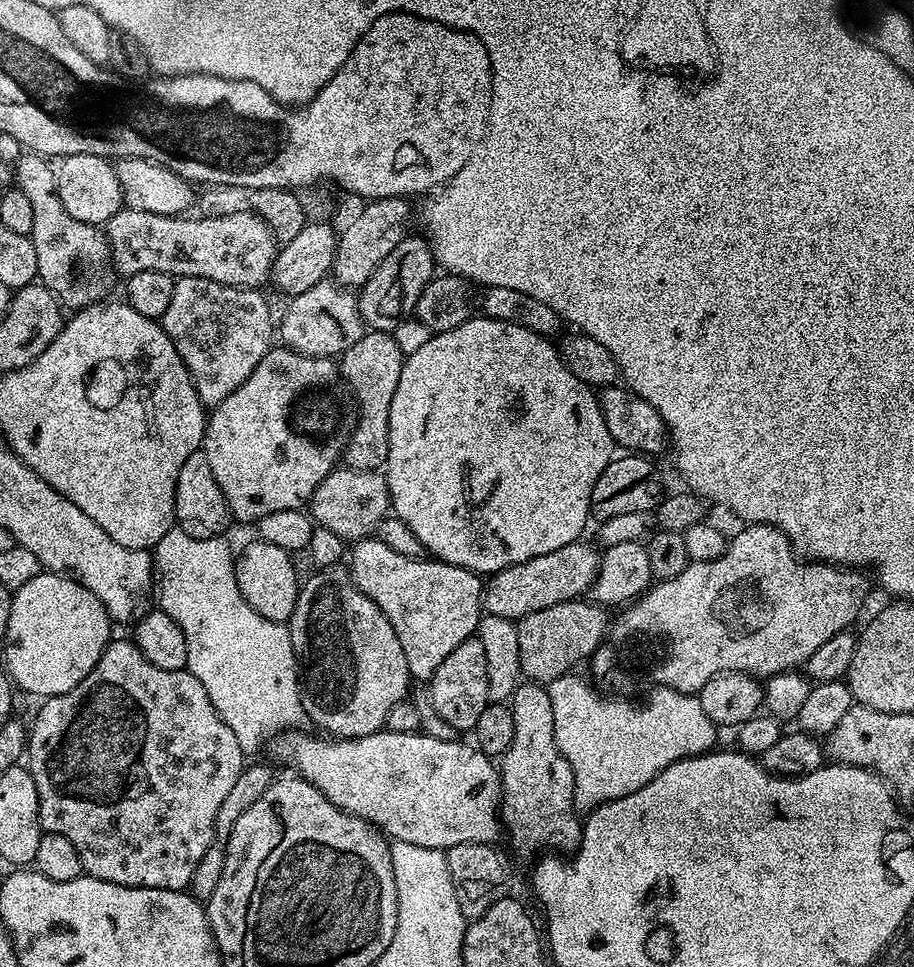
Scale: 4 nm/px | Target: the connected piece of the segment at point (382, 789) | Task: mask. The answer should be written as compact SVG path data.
M284 730L271 741L272 752L278 763L293 768L299 779L315 786L334 806L374 825L392 840L447 850L462 842L495 845L499 836L501 839L500 773L475 743L463 744L460 738L430 738L423 731L381 730L357 740L320 736L307 736L304 730Z

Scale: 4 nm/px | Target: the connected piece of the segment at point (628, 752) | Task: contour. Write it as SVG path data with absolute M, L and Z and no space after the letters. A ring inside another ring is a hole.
M576 675L554 678L546 687L550 694L550 706L554 706L556 745L566 762L570 762L574 774L572 798L577 809L591 810L614 798L634 794L634 790L642 790L642 786L646 786L646 782L653 780L666 766L685 760L688 756L700 756L717 747L717 725L713 724L706 710L702 710L699 695L675 692L672 688L658 688L649 691L641 704L635 704L632 701L635 699L613 698L601 694L595 687L588 688L589 681Z

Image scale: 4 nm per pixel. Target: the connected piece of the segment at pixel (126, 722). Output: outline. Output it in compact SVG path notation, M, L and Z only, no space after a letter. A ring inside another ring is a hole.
M116 638L106 646L94 670L90 670L90 674L86 674L86 678L82 678L74 690L47 697L41 704L44 705L37 710L36 721L30 724L26 749L26 767L38 790L41 829L62 834L62 838L70 838L74 850L78 850L78 858L82 858L85 873L94 878L127 888L161 888L175 892L187 889L194 878L194 870L198 870L198 862L202 862L202 854L210 850L212 840L216 837L218 809L246 767L246 754L242 746L238 746L234 730L230 730L230 726L222 722L218 710L214 710L214 702L210 702L210 694L206 694L206 686L202 686L202 682L198 682L198 678L185 669L162 670L162 666L154 666L154 662L147 660L131 639Z

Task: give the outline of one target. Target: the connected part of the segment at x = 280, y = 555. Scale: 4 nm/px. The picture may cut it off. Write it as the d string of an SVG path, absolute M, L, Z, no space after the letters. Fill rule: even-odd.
M257 539L255 543L246 545L244 553L235 557L236 585L244 601L258 614L262 614L262 618L285 623L294 614L302 583L301 577L296 577L296 568L292 565L293 553L279 546L270 546L270 542L262 539Z

